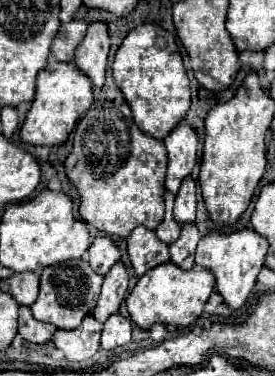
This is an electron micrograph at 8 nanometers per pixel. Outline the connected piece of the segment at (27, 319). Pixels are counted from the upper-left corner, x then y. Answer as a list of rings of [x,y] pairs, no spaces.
[[[20,306],[20,318],[18,318],[18,332],[24,336],[24,340],[40,344],[54,336],[56,328],[48,322],[40,322],[32,316],[32,310],[26,306]]]

